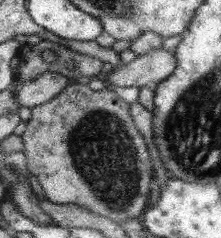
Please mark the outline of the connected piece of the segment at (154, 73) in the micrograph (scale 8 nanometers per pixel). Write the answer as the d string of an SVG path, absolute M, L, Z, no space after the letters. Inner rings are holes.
M163 48L149 50L147 54L137 55L128 64L121 64L109 73L106 82L114 86L148 86L151 90L165 80L177 66L173 52Z

